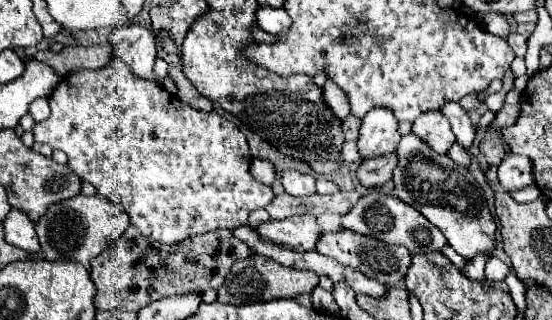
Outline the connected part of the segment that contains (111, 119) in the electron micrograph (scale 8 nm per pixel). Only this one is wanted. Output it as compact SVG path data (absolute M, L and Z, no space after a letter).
M116 56L112 58L112 62L106 68L100 68L100 70L80 70L80 72L74 72L74 74L62 78L62 82L52 92L50 110L52 112L50 112L48 120L36 124L34 130L32 130L36 142L46 142L46 144L50 144L56 150L66 152L68 154L68 166L70 166L70 170L74 174L78 174L82 180L90 182L102 196L108 196L112 202L118 202L120 206L124 206L124 210L130 216L130 222L146 238L152 238L152 240L164 242L164 244L178 244L178 242L182 242L182 240L186 240L190 236L206 234L206 232L212 232L212 230L218 230L218 228L232 230L236 226L246 224L248 222L248 214L252 210L264 208L274 198L272 188L266 186L266 184L262 184L262 182L258 182L258 180L254 180L252 174L248 172L252 156L250 156L250 148L248 148L246 136L230 120L226 120L224 116L220 116L216 110L212 110L210 114L204 114L204 112L198 112L198 110L194 110L194 108L178 102L176 96L168 94L162 86L154 86L154 82L136 78L128 70L128 66L124 66L122 62L116 62Z

